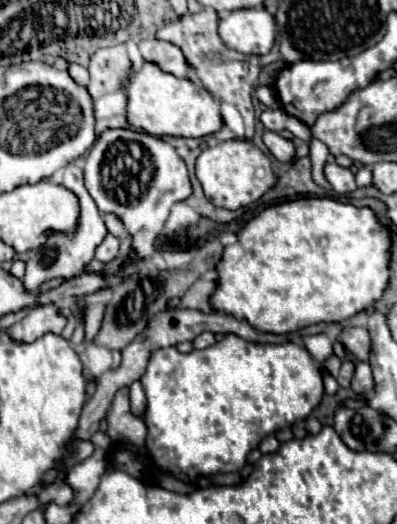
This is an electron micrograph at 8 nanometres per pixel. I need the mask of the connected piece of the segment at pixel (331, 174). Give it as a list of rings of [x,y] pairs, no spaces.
[[[330,160],[324,168],[326,178],[330,182],[331,189],[339,196],[349,195],[357,189],[356,182],[354,182],[354,174],[348,168],[340,168],[336,166],[334,160]]]

